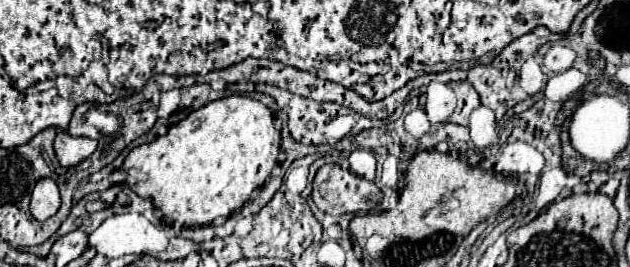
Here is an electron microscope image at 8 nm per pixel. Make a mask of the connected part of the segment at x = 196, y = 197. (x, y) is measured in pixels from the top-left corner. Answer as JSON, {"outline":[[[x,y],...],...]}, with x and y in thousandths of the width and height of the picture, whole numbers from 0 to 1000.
{"outline":[[[362,360],[333,382],[317,412],[308,412],[298,442],[273,472],[267,502],[251,509],[244,532],[206,562],[194,637],[200,644],[200,689],[219,734],[241,749],[241,764],[260,809],[289,846],[314,846],[333,839],[346,809],[365,809],[375,779],[384,779],[397,727],[429,659],[432,629],[438,622],[441,569],[444,494],[435,479],[432,419],[403,367]]]}

